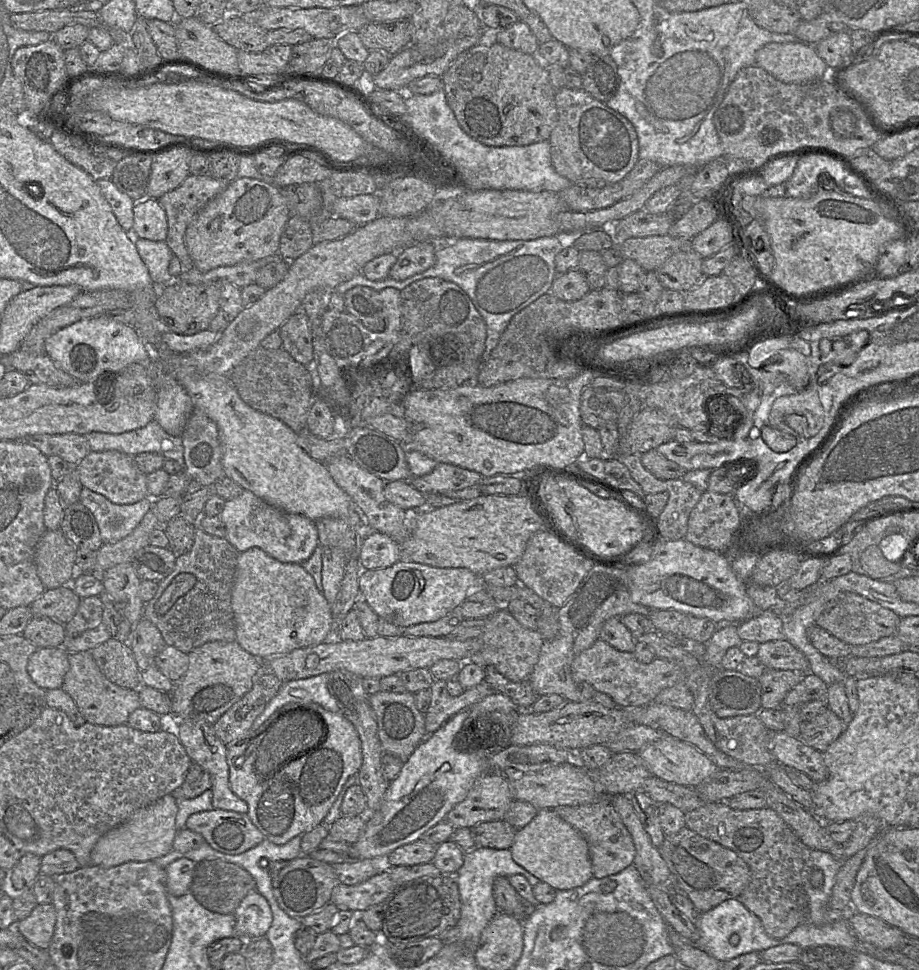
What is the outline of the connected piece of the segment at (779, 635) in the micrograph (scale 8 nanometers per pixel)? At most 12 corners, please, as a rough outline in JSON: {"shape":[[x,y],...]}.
{"shape":[[774,610],[738,624],[741,641],[759,644],[784,639]]}

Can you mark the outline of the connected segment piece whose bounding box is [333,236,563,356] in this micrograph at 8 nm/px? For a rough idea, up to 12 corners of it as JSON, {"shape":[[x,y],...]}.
{"shape":[[428,240],[436,261],[405,280],[362,272],[335,287],[460,286],[487,327],[486,356],[543,294],[563,249],[533,240]]}

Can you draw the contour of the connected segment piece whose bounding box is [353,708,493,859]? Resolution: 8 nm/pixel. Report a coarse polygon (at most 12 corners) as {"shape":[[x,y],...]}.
{"shape":[[468,708],[427,735],[353,844],[359,859],[422,838],[493,772],[458,752]]}

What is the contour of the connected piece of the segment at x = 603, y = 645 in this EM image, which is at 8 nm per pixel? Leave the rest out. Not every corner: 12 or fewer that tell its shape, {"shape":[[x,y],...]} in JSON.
{"shape":[[601,639],[575,657],[575,684],[619,708],[647,706],[685,682],[676,663],[639,662]]}

